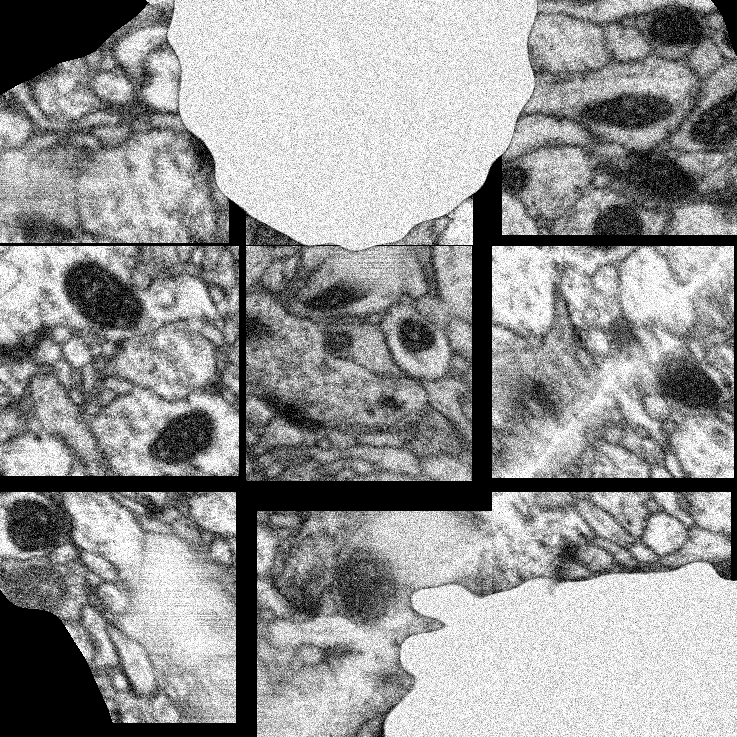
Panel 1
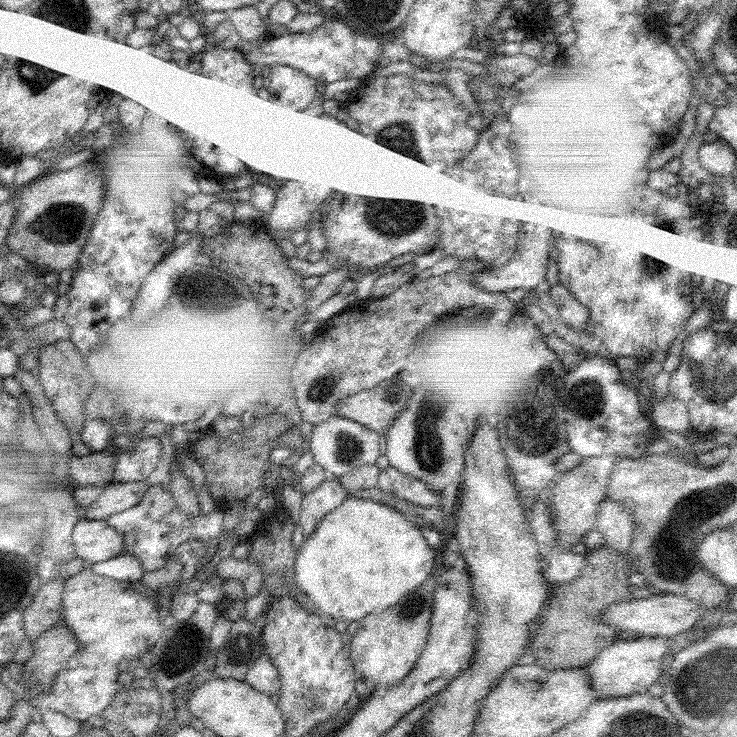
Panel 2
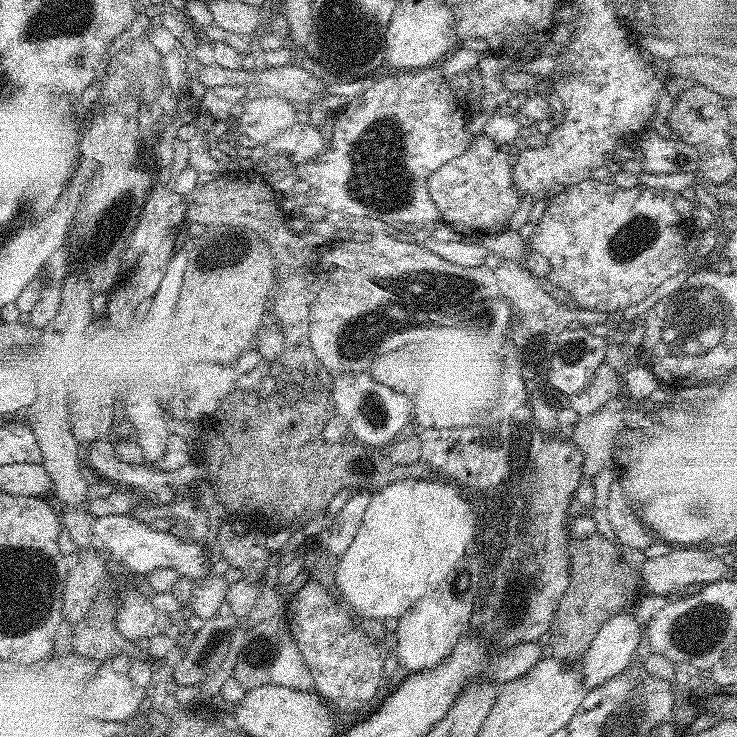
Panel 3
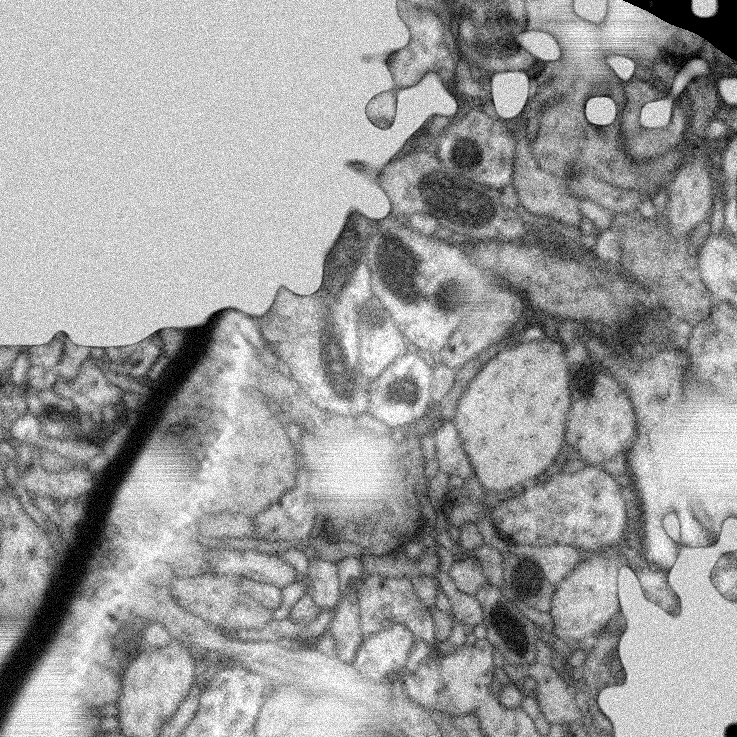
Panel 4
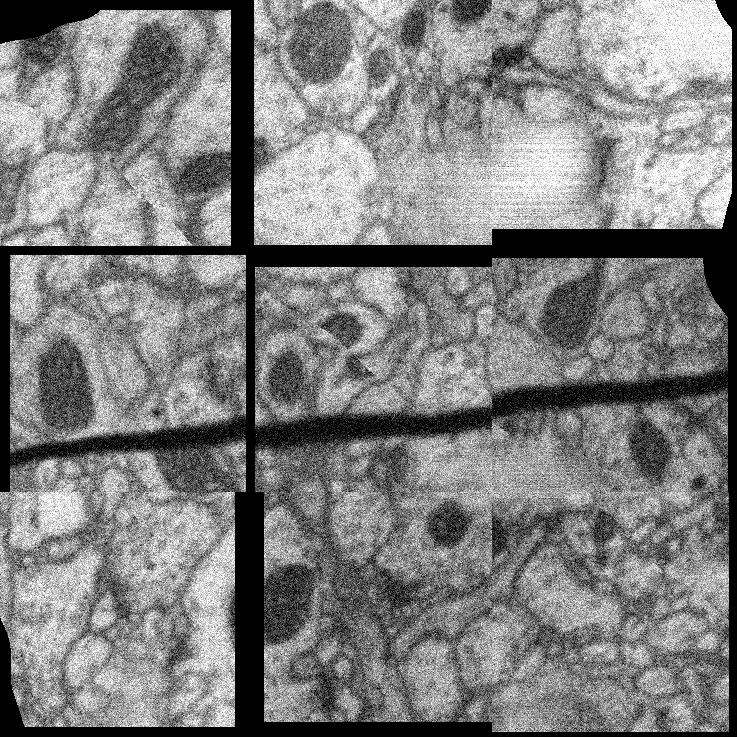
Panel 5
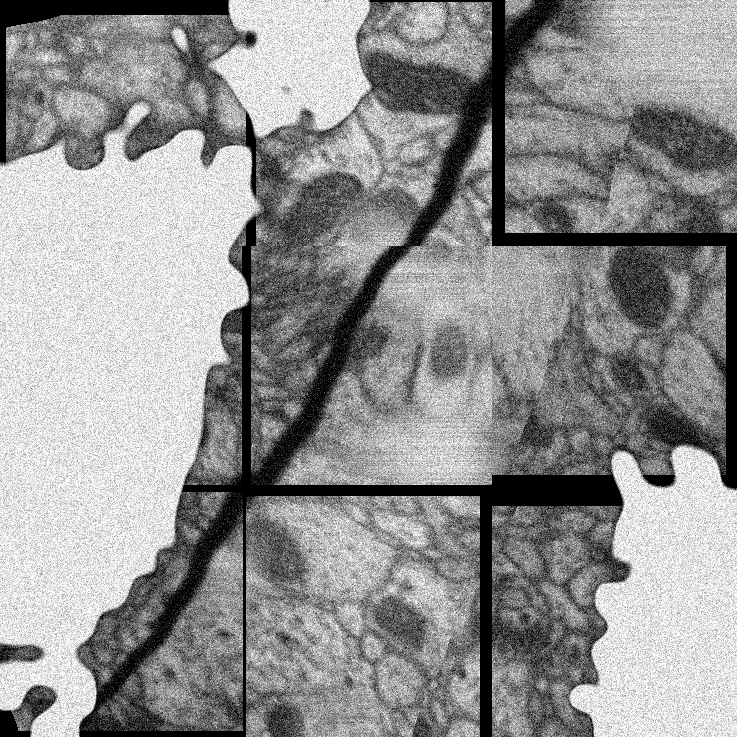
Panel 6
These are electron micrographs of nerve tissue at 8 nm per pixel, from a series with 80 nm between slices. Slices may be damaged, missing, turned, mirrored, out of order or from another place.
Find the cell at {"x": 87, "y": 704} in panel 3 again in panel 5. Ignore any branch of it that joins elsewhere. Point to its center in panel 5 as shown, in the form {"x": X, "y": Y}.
{"x": 476, "y": 23}

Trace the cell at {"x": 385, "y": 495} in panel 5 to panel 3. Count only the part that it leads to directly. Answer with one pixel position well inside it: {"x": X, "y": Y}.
{"x": 476, "y": 193}

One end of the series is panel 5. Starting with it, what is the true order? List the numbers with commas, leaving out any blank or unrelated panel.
5, 6, 1, 2, 4, 3

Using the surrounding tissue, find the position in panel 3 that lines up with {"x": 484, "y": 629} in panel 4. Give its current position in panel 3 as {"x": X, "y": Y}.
{"x": 197, "y": 628}

